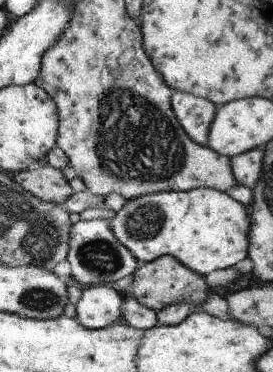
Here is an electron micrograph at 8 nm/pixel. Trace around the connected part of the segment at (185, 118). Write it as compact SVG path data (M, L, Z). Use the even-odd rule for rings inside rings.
M179 90L171 96L171 105L187 135L195 143L207 146L209 128L215 117L217 105L207 98Z

